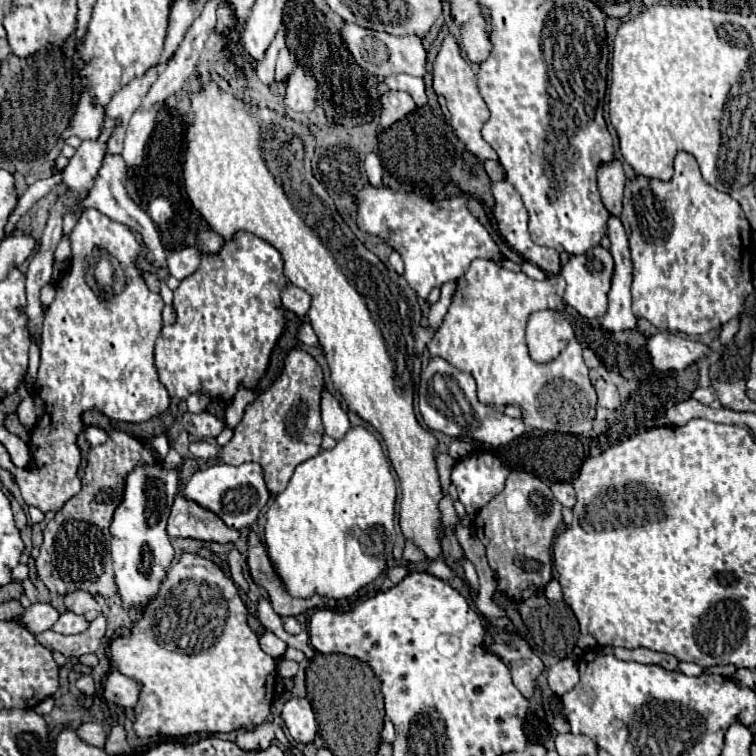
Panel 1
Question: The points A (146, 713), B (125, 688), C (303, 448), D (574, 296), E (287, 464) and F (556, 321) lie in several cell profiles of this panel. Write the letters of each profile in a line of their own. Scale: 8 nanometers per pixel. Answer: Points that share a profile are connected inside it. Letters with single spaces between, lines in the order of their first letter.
A
B
C E
D
F

